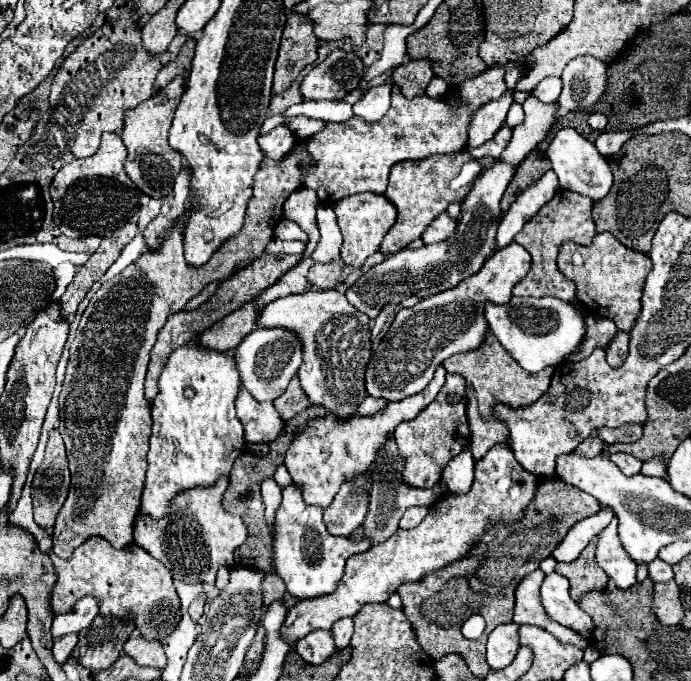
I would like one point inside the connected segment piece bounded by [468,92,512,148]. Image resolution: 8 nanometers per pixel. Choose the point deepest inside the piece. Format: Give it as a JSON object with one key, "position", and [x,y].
{"position":[487,120]}

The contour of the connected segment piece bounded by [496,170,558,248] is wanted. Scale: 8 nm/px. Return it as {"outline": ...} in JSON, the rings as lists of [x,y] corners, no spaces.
{"outline":[[[548,170],[536,184],[524,190],[500,220],[496,232],[496,248],[504,248],[506,244],[510,244],[516,232],[520,232],[520,228],[528,222],[528,218],[532,218],[538,212],[538,208],[544,206],[544,202],[552,200],[556,190],[558,190],[558,176],[554,174],[554,170]]]}

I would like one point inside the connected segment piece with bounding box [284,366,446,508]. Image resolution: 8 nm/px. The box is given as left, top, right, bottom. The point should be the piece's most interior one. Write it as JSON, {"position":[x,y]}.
{"position":[327,453]}

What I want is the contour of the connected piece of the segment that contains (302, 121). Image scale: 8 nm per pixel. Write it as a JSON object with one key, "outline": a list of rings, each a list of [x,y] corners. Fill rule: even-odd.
{"outline":[[[296,118],[296,120],[288,120],[288,128],[300,138],[310,138],[316,132],[322,132],[326,128],[326,122],[314,118]]]}

